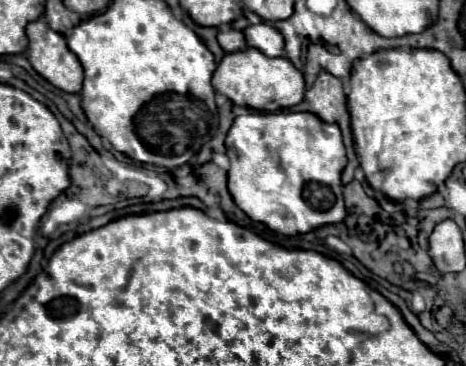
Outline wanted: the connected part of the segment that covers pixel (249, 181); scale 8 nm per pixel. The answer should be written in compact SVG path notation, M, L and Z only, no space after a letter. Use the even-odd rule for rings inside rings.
M276 112L238 116L226 136L226 154L230 158L228 190L240 210L252 220L262 222L284 236L306 234L326 224L338 224L346 218L340 174L348 162L342 134L336 124L322 122L310 112Z

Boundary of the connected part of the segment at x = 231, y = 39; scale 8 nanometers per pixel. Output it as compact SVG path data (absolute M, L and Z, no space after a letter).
M232 28L226 30L226 32L220 32L218 42L224 48L224 52L238 52L238 50L246 48L244 34L240 30L232 30Z

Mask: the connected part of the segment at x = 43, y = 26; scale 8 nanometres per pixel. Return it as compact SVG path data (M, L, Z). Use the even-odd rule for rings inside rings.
M34 20L26 26L26 34L28 34L28 40L30 40L30 46L26 50L26 56L32 64L32 68L42 76L46 78L50 84L54 84L56 88L64 90L64 92L72 92L72 94L78 94L82 90L82 78L84 78L84 72L82 72L82 66L78 62L78 58L70 52L70 48L66 46L66 40L62 34L54 32L44 20Z

